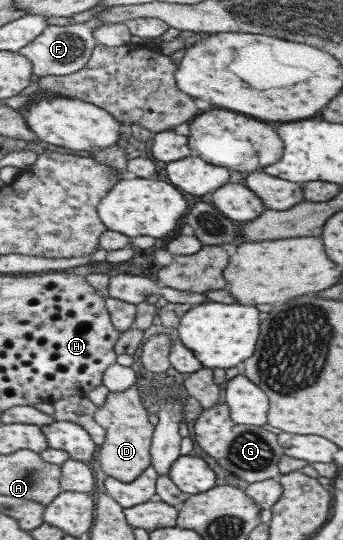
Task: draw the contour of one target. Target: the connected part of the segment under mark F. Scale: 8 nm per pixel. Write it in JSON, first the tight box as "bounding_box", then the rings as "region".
{"bounding_box":[18,17,99,78],"region":[[[93,17],[89,22],[74,23],[67,26],[47,25],[41,34],[37,35],[25,46],[19,48],[18,53],[30,60],[32,74],[38,78],[45,76],[63,76],[73,74],[85,66],[93,48],[97,45],[91,29],[97,27],[99,20]]]}

